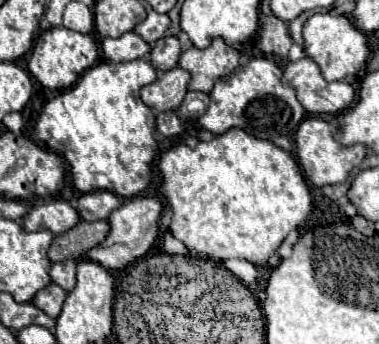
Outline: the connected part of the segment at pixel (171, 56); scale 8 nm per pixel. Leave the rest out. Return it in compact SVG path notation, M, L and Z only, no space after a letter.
M164 36L156 44L152 44L150 62L158 72L166 72L178 64L180 54L182 54L182 48L180 48L178 38L176 36Z

